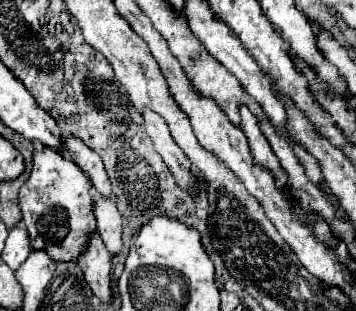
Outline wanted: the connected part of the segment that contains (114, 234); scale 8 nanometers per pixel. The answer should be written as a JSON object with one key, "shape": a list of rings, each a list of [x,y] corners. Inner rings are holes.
{"shape":[[[101,197],[101,199],[95,201],[93,213],[97,217],[97,233],[101,235],[105,247],[109,249],[109,253],[117,255],[123,247],[123,243],[121,243],[123,223],[121,223],[121,215],[119,215],[115,203],[111,199]]]}

